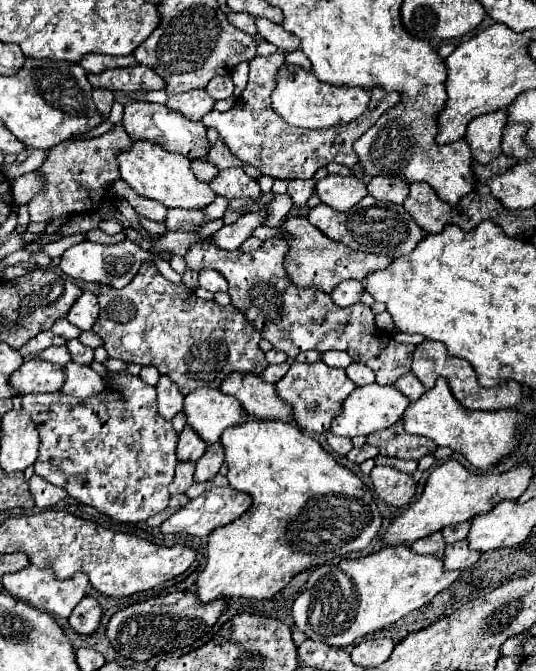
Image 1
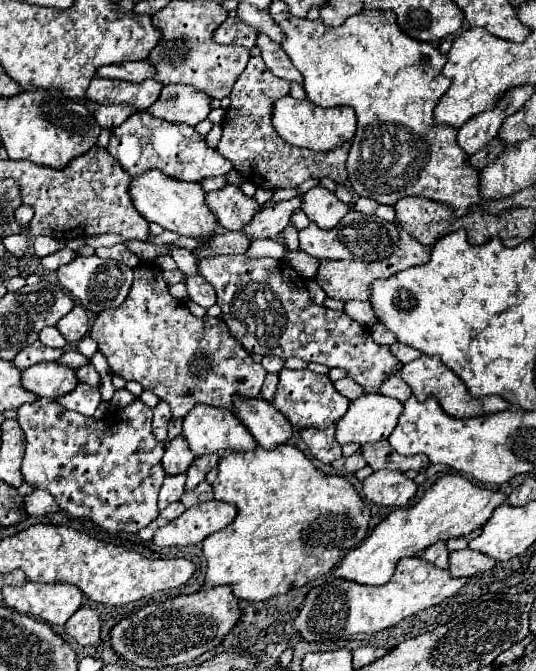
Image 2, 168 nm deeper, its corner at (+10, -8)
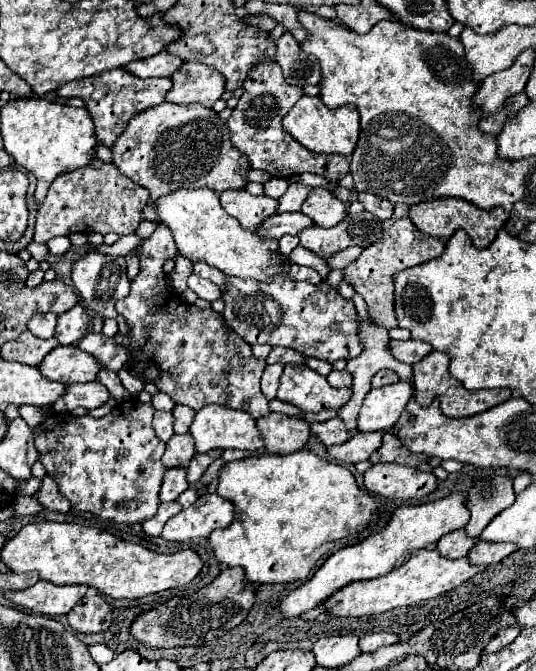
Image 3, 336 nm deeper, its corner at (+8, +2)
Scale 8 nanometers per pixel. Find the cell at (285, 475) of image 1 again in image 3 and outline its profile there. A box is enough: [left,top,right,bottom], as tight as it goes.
[210,450,378,584]

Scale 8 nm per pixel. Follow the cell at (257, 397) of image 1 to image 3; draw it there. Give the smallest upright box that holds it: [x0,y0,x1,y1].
[258,414,312,454]

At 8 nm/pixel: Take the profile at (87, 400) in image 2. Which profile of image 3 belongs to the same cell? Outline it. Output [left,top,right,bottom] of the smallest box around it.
[52,382,110,412]

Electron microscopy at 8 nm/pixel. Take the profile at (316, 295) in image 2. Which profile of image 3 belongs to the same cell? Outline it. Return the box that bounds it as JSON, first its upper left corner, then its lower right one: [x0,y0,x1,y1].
[156,188,322,284]

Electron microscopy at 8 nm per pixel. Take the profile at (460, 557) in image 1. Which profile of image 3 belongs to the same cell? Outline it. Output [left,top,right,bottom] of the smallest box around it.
[468,540,516,566]

